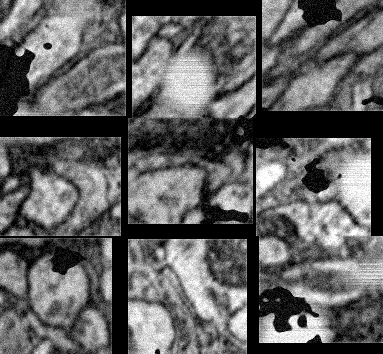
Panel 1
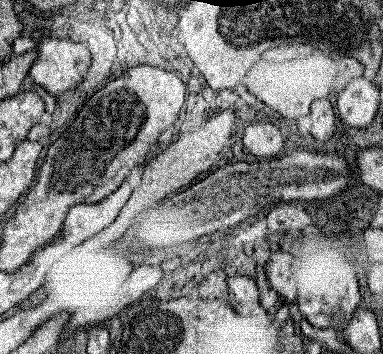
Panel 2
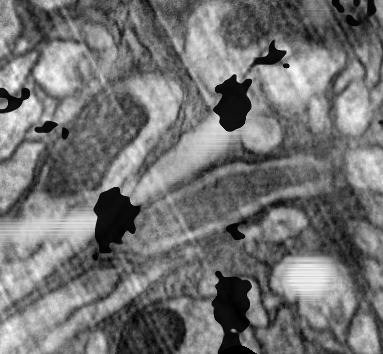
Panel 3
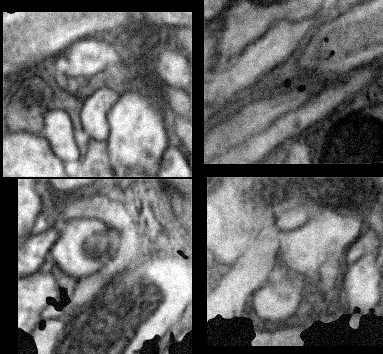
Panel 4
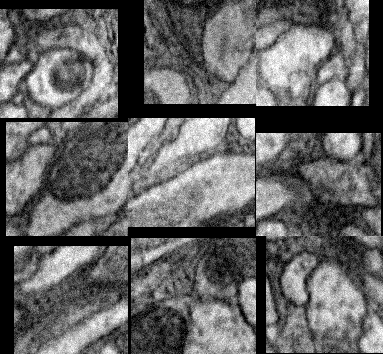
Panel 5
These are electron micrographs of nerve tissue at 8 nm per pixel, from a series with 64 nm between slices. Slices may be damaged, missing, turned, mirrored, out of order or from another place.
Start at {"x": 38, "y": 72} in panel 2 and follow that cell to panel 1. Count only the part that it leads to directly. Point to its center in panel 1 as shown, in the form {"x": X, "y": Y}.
{"x": 52, "y": 199}

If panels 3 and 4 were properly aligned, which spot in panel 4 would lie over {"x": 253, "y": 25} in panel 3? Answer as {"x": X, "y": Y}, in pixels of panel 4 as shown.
{"x": 268, "y": 194}

